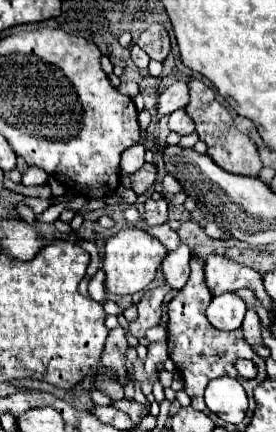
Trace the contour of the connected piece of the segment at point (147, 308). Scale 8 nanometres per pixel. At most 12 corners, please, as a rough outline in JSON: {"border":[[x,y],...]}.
{"border":[[168,286],[144,292],[138,302],[138,320],[130,334],[144,338],[146,330],[160,324],[162,300]]}

